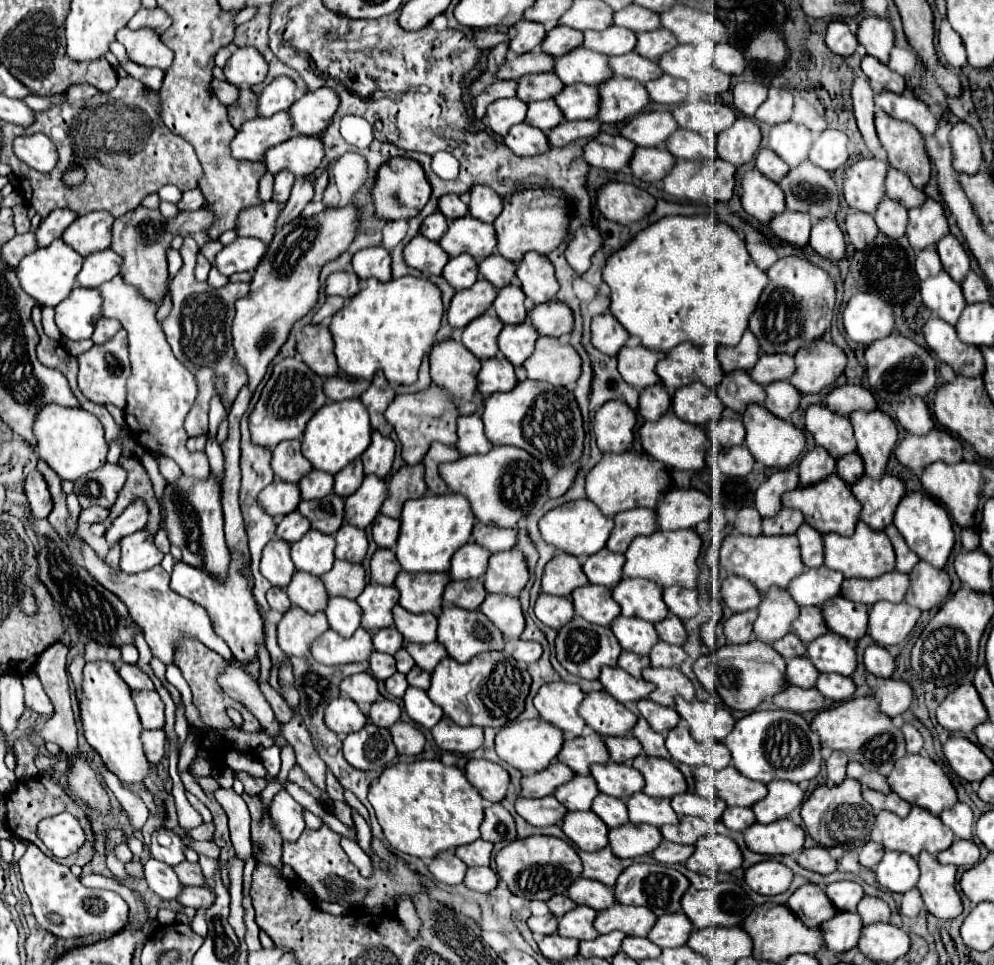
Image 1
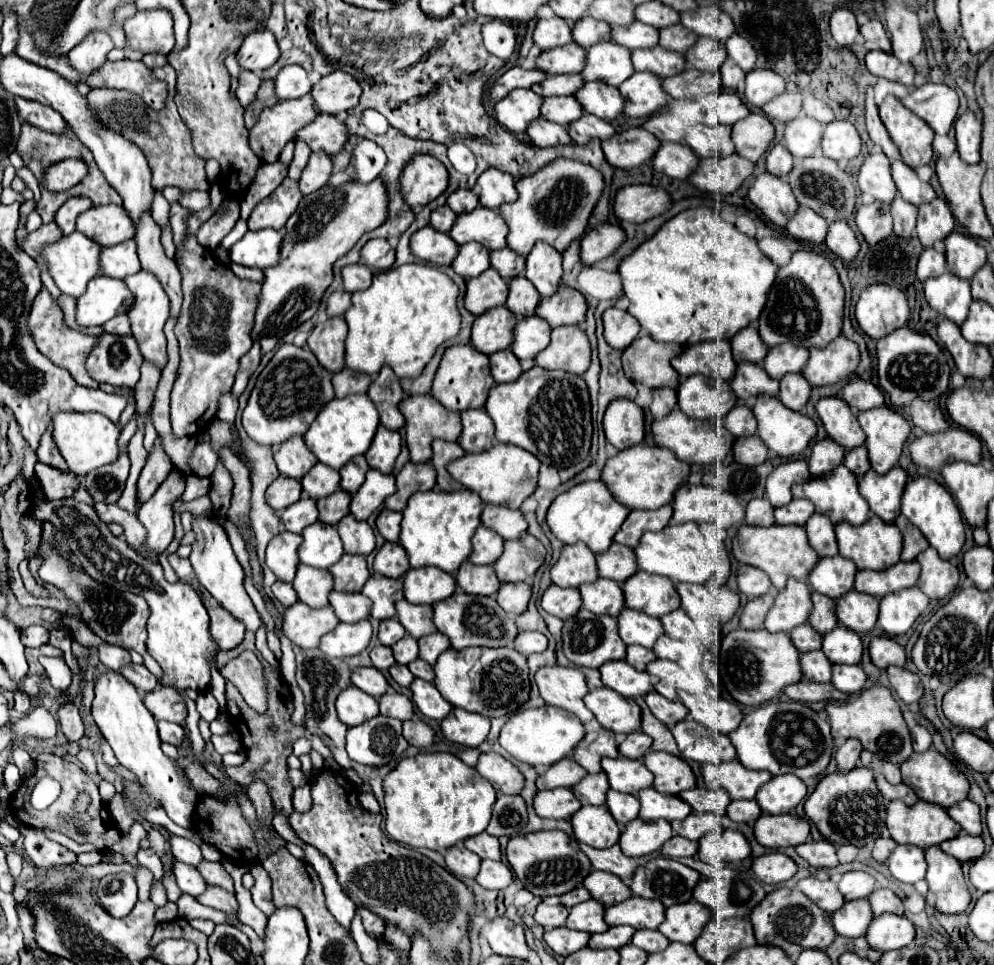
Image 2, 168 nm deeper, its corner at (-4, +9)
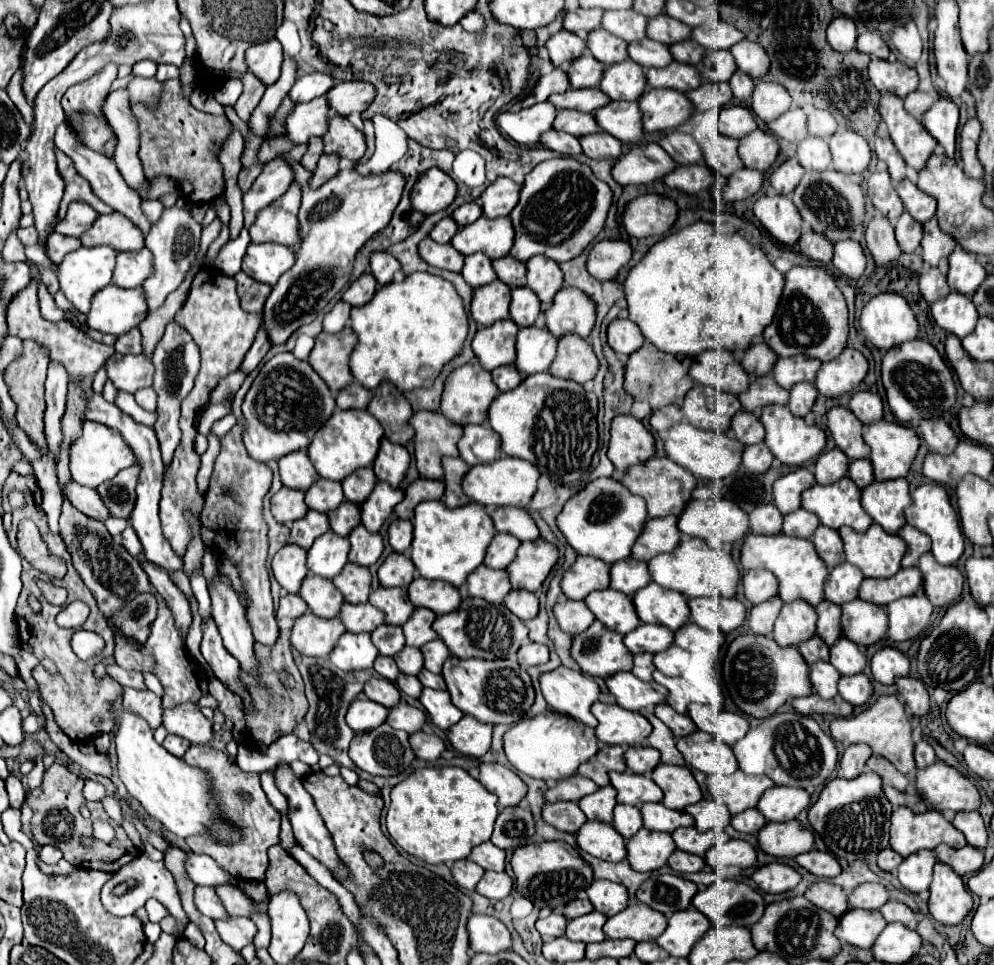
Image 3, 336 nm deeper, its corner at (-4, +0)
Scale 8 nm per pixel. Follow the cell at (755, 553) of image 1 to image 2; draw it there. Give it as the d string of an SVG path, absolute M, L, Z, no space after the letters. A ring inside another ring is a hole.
M742 525L736 533L736 537L732 539L732 555L740 563L748 563L752 567L762 569L770 577L770 581L776 589L784 589L784 585L790 577L806 581L808 573L812 571L812 567L818 561L818 555L808 545L806 531L800 525L772 525L772 527Z

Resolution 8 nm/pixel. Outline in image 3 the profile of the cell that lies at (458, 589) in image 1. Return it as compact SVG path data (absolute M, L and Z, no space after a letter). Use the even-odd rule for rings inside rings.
M478 566L470 576L468 576L468 592L474 598L484 598L488 602L500 604L508 592L512 590L510 578L506 570L492 570L488 566Z

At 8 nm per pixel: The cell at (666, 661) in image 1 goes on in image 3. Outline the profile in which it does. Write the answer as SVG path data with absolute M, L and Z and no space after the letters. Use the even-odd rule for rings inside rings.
M672 646L672 648L668 648L668 650L664 650L664 652L658 652L658 654L654 656L656 668L658 668L660 672L664 672L666 676L680 676L680 674L682 674L682 672L680 672L680 664L682 664L684 660L688 660L688 652L682 650L682 648L678 648L678 646Z

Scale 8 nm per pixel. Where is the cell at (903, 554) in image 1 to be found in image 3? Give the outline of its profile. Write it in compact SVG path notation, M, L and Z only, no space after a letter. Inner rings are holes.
M906 524L906 526L898 532L898 536L904 538L904 542L906 542L906 546L908 546L908 550L906 550L904 558L902 558L902 568L916 566L918 558L920 558L922 554L930 552L930 538L928 538L924 532L916 530L914 526L908 526L908 524Z

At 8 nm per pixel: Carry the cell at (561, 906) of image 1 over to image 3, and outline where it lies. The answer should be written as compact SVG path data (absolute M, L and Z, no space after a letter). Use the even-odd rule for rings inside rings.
M572 900L572 902L568 902L568 906L564 908L564 916L566 916L568 920L572 920L572 918L578 918L578 916L588 914L588 912L592 912L592 910L594 910L594 906L590 904L590 900Z

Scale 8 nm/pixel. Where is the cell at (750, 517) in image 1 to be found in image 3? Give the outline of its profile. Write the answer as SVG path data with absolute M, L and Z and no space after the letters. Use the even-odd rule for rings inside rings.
M774 504L756 506L750 512L750 530L752 534L780 534L782 532L782 514Z

